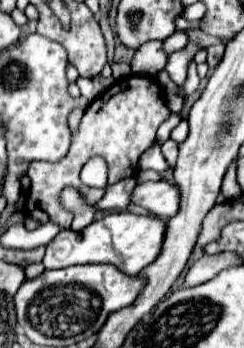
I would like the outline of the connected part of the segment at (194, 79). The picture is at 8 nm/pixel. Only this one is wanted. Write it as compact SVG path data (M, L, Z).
M191 59L189 61L189 77L187 77L187 83L183 85L185 87L185 95L191 95L199 85L199 77L197 77L197 71L195 71L195 61Z

